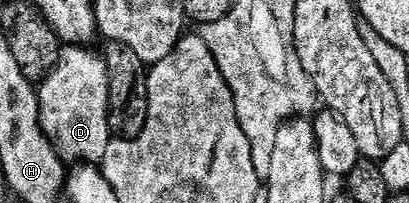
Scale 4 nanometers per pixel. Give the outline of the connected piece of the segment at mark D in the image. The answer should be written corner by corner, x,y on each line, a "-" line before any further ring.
86,46
63,47
56,66
37,89
42,131
67,161
97,165
108,150
110,130
110,79
105,59

